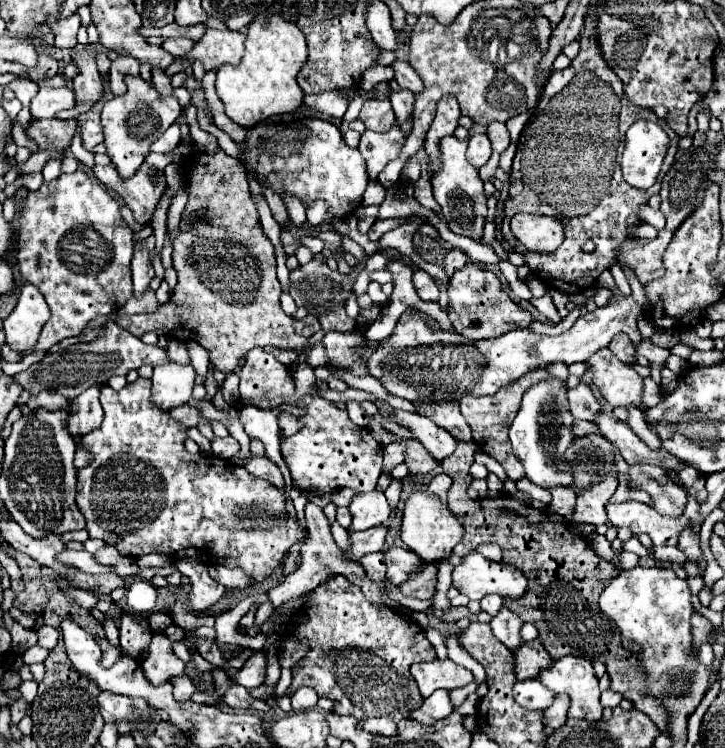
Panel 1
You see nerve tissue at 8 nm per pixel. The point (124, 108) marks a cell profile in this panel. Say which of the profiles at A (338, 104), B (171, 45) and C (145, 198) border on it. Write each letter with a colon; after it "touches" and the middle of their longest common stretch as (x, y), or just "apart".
A: apart
B: apart
C: touches (122, 176)

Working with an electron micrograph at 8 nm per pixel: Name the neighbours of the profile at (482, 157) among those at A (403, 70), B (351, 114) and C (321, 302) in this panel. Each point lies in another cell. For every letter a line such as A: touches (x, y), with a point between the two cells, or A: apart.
A: apart
B: apart
C: apart

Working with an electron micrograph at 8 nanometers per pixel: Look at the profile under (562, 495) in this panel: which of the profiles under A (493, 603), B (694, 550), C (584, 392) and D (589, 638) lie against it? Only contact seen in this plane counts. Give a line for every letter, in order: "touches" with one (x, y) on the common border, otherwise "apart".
A: apart
B: apart
C: apart
D: touches (556, 520)

